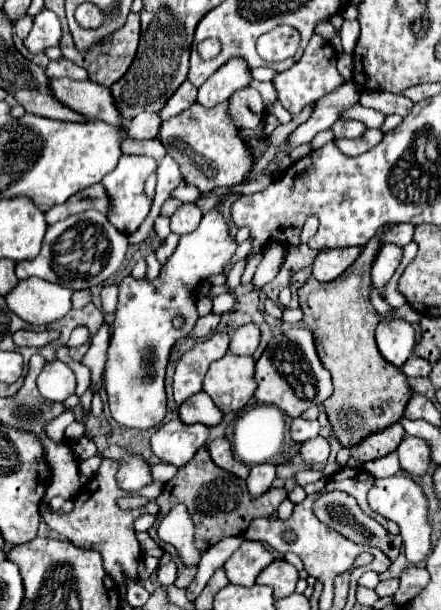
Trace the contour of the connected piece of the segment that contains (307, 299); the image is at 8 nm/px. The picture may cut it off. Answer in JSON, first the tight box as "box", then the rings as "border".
{"box":[299,238,413,448],"border":[[[379,238],[369,240],[361,256],[333,282],[315,282],[309,278],[305,286],[299,288],[299,304],[303,310],[303,322],[313,332],[315,348],[321,364],[331,372],[333,394],[323,402],[325,414],[333,426],[337,442],[345,448],[359,444],[371,436],[371,432],[381,432],[391,424],[399,422],[413,388],[401,368],[395,368],[383,360],[377,342],[375,328],[379,324],[377,312],[369,302],[371,286],[371,262],[379,250]]]}

